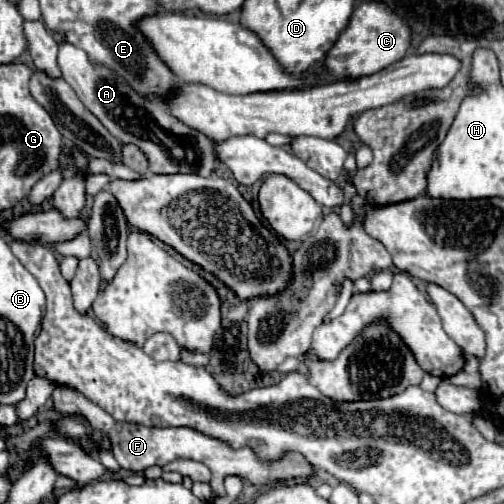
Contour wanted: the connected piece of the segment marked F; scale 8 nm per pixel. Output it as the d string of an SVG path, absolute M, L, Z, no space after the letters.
M56 386L54 392L52 392L52 400L54 400L54 410L60 412L62 416L80 416L92 426L92 430L98 430L100 434L108 436L108 440L112 442L112 454L122 468L142 472L148 466L154 466L154 464L166 466L168 462L178 460L178 458L198 460L198 462L202 462L210 468L210 472L212 472L210 486L212 486L212 492L216 496L226 496L224 478L230 476L230 474L242 476L242 478L250 480L252 484L264 484L270 478L288 480L288 478L296 478L296 476L310 476L314 472L312 466L300 454L288 452L280 460L274 460L274 462L266 464L256 456L256 452L252 448L232 450L228 444L224 444L216 438L204 436L202 432L196 432L192 428L150 428L150 426L142 426L142 424L118 422L108 412L104 412L100 406L86 400L80 392L76 392L72 388L66 388L66 386Z

